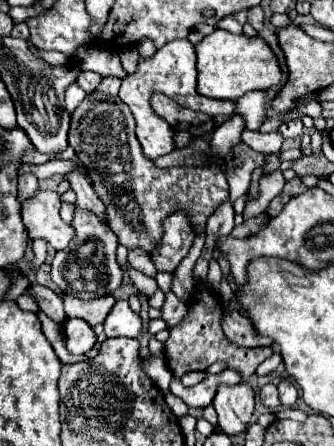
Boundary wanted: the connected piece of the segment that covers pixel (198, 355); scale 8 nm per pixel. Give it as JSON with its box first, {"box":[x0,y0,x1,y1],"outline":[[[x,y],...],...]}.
{"box":[165,282,271,378],"outline":[[[205,282],[195,286],[195,292],[189,300],[189,310],[185,314],[185,318],[171,328],[171,334],[165,342],[165,358],[167,358],[167,366],[173,372],[175,378],[181,378],[187,372],[193,370],[207,370],[213,362],[223,360],[227,362],[229,368],[235,368],[243,378],[249,378],[251,374],[255,374],[257,366],[271,356],[271,348],[241,348],[237,344],[231,344],[227,340],[227,336],[221,330],[221,318],[223,318],[223,306],[221,306],[221,298],[217,298],[215,290],[209,288]]]}

